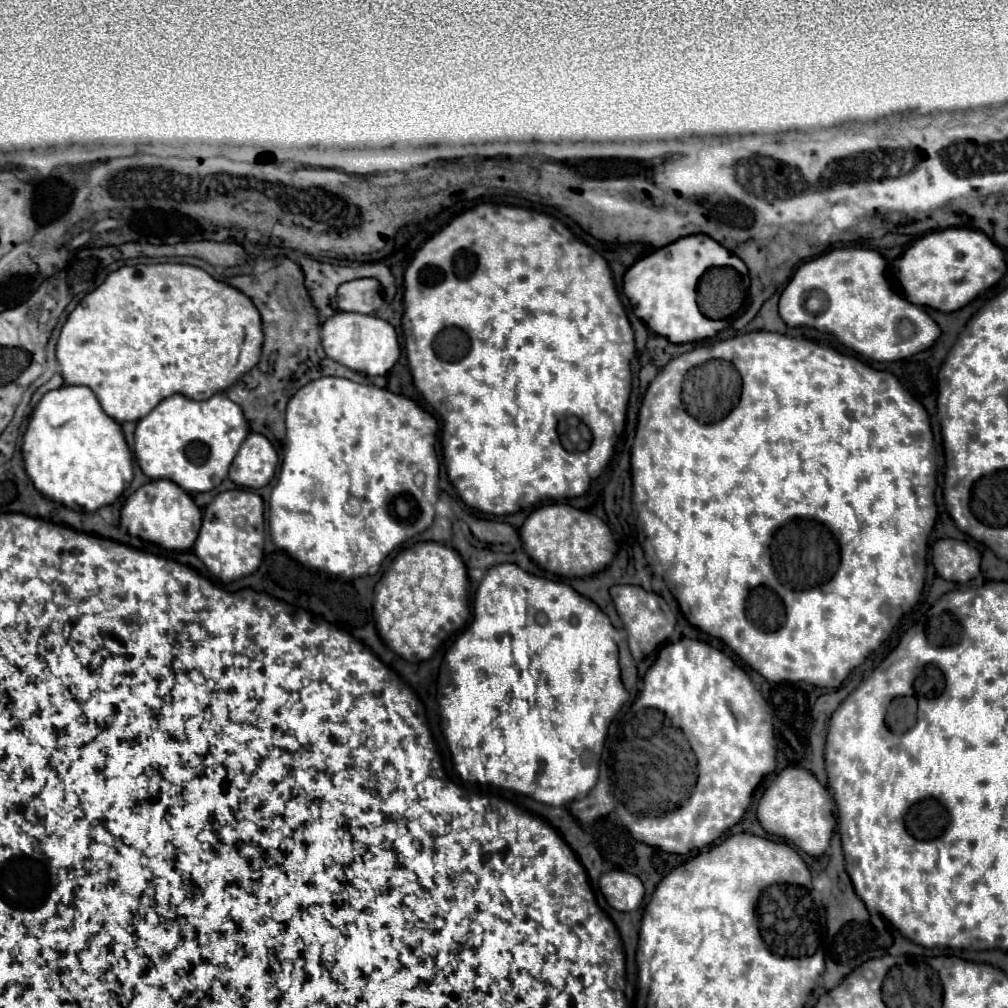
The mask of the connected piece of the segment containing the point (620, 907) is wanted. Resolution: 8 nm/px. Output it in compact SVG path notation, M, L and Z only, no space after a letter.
M607 871L599 879L599 889L607 903L617 911L635 911L645 895L639 877L625 871Z

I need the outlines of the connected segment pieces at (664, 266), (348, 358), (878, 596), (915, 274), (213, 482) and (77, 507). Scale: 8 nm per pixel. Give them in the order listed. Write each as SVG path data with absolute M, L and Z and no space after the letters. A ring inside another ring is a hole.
M689 235L679 241L653 251L639 259L627 273L623 291L635 305L635 315L647 323L651 331L669 339L671 343L695 343L715 337L723 329L723 321L707 321L695 309L695 281L707 265L735 265L735 257L707 235Z
M345 311L335 313L321 327L321 343L327 357L353 371L371 377L387 375L401 355L401 346L395 329L375 315L345 313Z
M755 331L737 335L733 339L719 340L715 345L695 347L693 351L675 357L659 371L659 375L651 381L647 395L643 397L631 449L632 509L636 516L636 532L639 532L635 535L652 575L655 575L652 576L653 591L658 593L658 579L667 580L687 621L729 645L767 681L805 681L809 685L827 689L841 687L853 669L859 667L875 649L879 649L905 611L909 611L921 597L927 566L927 537L937 515L933 501L935 449L931 447L933 433L929 415L923 405L907 393L897 377L887 371L875 371L855 357L843 355L831 347L817 345L801 337ZM711 359L731 361L737 367L743 379L743 393L739 405L723 421L701 425L691 415L687 415L681 403L681 383L691 368Z
M951 227L933 231L917 239L901 259L895 261L895 277L903 287L903 295L915 303L939 311L957 311L981 291L993 287L1007 271L1005 251L985 233L973 229Z
M217 393L205 401L193 401L185 395L171 395L163 399L147 417L137 421L135 429L135 457L141 471L149 479L169 479L179 485L185 493L205 493L215 489L229 471L229 465L239 451L243 439L249 435L249 423L243 417L243 411L233 403L225 393Z
M63 385L55 391L45 393L29 419L21 451L25 461L25 473L33 481L35 489L51 501L61 503L73 511L95 513L101 507L115 503L133 479L133 457L123 437L123 431L117 421L103 413L95 393L91 393L91 389L87 387Z

